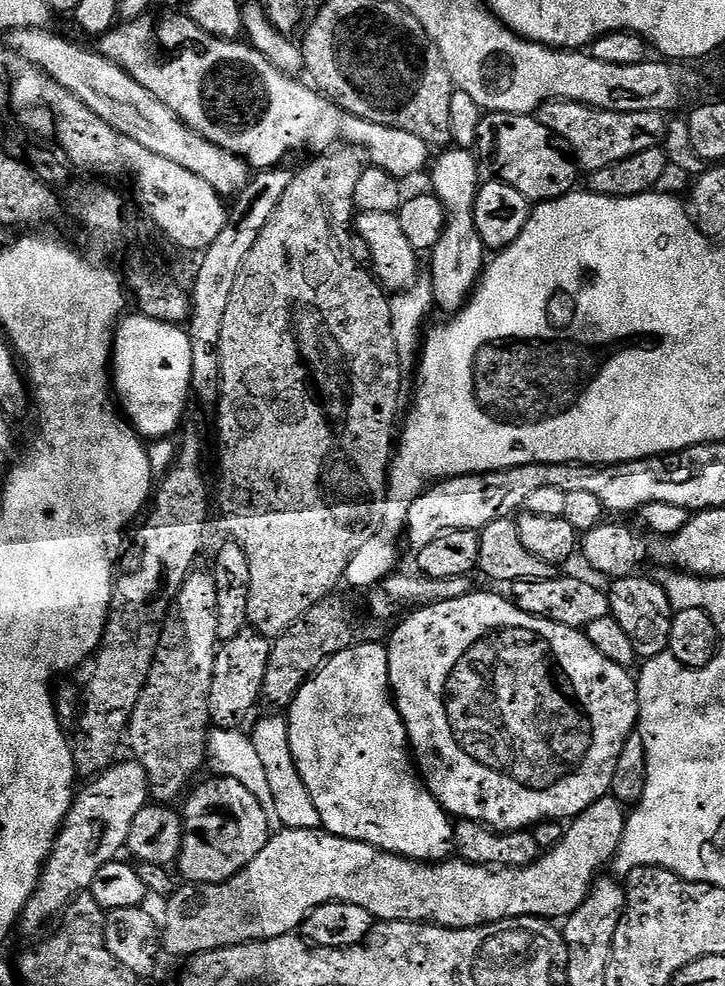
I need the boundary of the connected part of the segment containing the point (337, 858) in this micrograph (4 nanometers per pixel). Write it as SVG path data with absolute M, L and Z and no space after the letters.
M609 794L594 802L581 816L567 825L562 842L547 849L540 859L526 868L483 868L467 864L459 858L443 862L421 862L383 852L381 848L366 842L347 840L332 832L318 828L284 828L280 833L269 835L266 846L237 876L231 876L220 884L185 883L167 897L168 909L162 916L162 948L172 956L191 958L219 948L235 944L252 944L256 940L269 940L295 933L318 906L339 902L357 904L362 910L370 910L377 921L393 920L411 924L437 924L439 928L480 928L483 924L502 924L510 920L543 918L559 921L590 894L600 872L616 859L624 831L628 825L625 805Z

